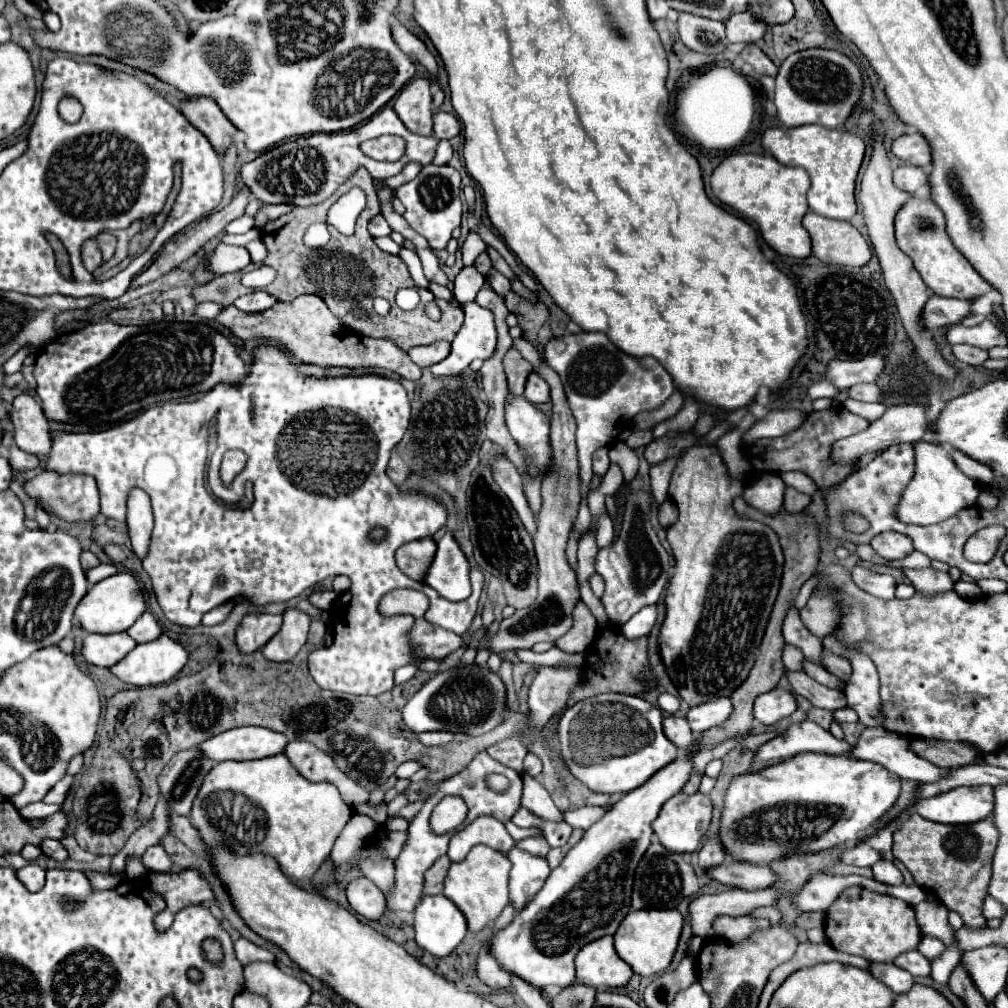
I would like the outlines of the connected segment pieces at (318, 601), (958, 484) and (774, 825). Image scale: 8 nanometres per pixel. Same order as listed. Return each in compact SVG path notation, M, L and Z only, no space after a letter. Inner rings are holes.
M314 590L309 596L309 601L312 605L321 610L330 610L332 602L338 598L340 594L334 590Z
M916 442L914 448L916 448L916 474L902 492L900 502L896 506L898 520L902 520L904 524L930 526L948 520L950 516L956 516L962 508L976 506L980 486L958 470L958 466L950 460L948 450L944 446L930 442Z
M798 754L754 774L736 776L724 798L720 838L728 854L736 860L766 864L790 852L820 852L834 846L854 846L898 800L900 778L882 764L862 762L850 756Z

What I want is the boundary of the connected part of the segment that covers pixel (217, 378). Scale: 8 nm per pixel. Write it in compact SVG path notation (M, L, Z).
M114 322L88 324L86 328L66 332L40 350L34 364L36 394L42 400L48 420L62 424L86 424L90 428L112 426L154 404L184 400L212 390L218 384L238 386L250 368L240 360L230 338L218 334L202 322L154 322L146 326L120 326Z

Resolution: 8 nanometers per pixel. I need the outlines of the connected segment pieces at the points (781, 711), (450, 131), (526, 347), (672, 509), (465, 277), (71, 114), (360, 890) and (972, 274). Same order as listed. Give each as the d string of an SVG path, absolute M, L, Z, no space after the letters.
M774 688L766 694L760 694L754 700L754 718L762 724L774 724L786 716L790 716L798 708L796 698L786 688Z
M436 112L434 116L434 136L438 140L450 140L460 134L460 122L456 120L454 114L448 112Z
M522 336L513 339L513 347L515 347L522 354L524 359L530 362L533 370L538 370L540 367L539 354L527 340L522 338Z
M666 500L664 504L660 504L660 508L658 508L660 526L670 528L670 526L676 522L676 518L678 518L678 510L676 510L676 506L674 506L672 500Z
M474 266L462 268L462 272L454 280L454 296L456 296L456 300L462 306L468 304L468 302L474 302L474 298L478 294L478 290L482 288L482 284L484 284L484 276Z
M64 96L58 104L58 112L66 122L78 122L82 116L82 104L72 96Z
M360 878L360 880L350 882L346 888L346 896L348 896L352 910L368 920L378 920L386 910L384 894L368 878Z
M912 198L904 204L896 216L896 242L902 252L906 252L924 284L936 296L960 298L960 300L976 300L982 294L990 292L992 286L972 268L972 264L956 250L950 236L944 230L944 214L932 200Z

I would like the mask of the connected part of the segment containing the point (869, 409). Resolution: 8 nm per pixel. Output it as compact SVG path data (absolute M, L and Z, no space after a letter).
M846 398L842 406L846 406L854 414L858 414L858 416L870 420L870 422L878 420L884 414L884 410L886 410L886 406L880 404L880 402L858 402L858 400L850 400L850 398Z

